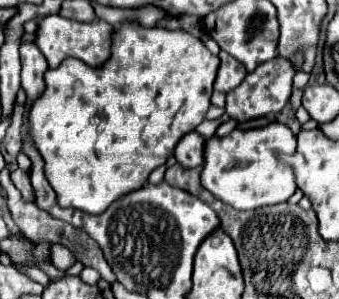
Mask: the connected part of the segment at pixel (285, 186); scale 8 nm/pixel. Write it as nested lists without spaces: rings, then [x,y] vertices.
[[[271,122],[267,126],[261,128],[253,128],[253,130],[233,130],[231,134],[227,134],[225,138],[209,138],[205,144],[205,166],[201,172],[201,180],[203,186],[207,190],[211,190],[211,194],[219,200],[223,200],[225,204],[233,206],[235,210],[255,210],[259,206],[271,206],[271,204],[279,204],[279,202],[287,202],[293,192],[297,190],[295,184],[295,172],[293,168],[281,160],[281,156],[293,154],[297,148],[295,142],[295,134],[281,122]]]

